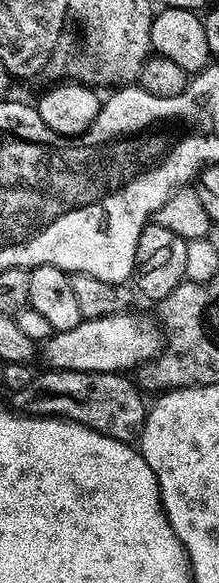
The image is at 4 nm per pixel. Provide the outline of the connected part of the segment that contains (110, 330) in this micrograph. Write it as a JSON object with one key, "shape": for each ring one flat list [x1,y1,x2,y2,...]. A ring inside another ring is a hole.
{"shape":[[137,311,111,315,103,319,81,320,78,325,40,342,39,361,46,370,66,369,88,373,121,373,134,370,156,358,163,347,163,335]]}

